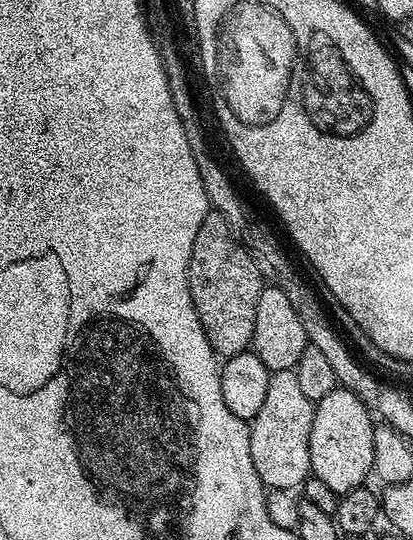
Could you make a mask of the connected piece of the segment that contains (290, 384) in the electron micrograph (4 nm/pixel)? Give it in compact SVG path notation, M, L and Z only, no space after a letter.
M274 370L268 375L266 396L258 416L250 419L250 460L254 460L254 472L269 490L286 490L295 486L303 487L304 481L312 474L310 464L310 424L314 424L314 404L298 385L295 370Z

